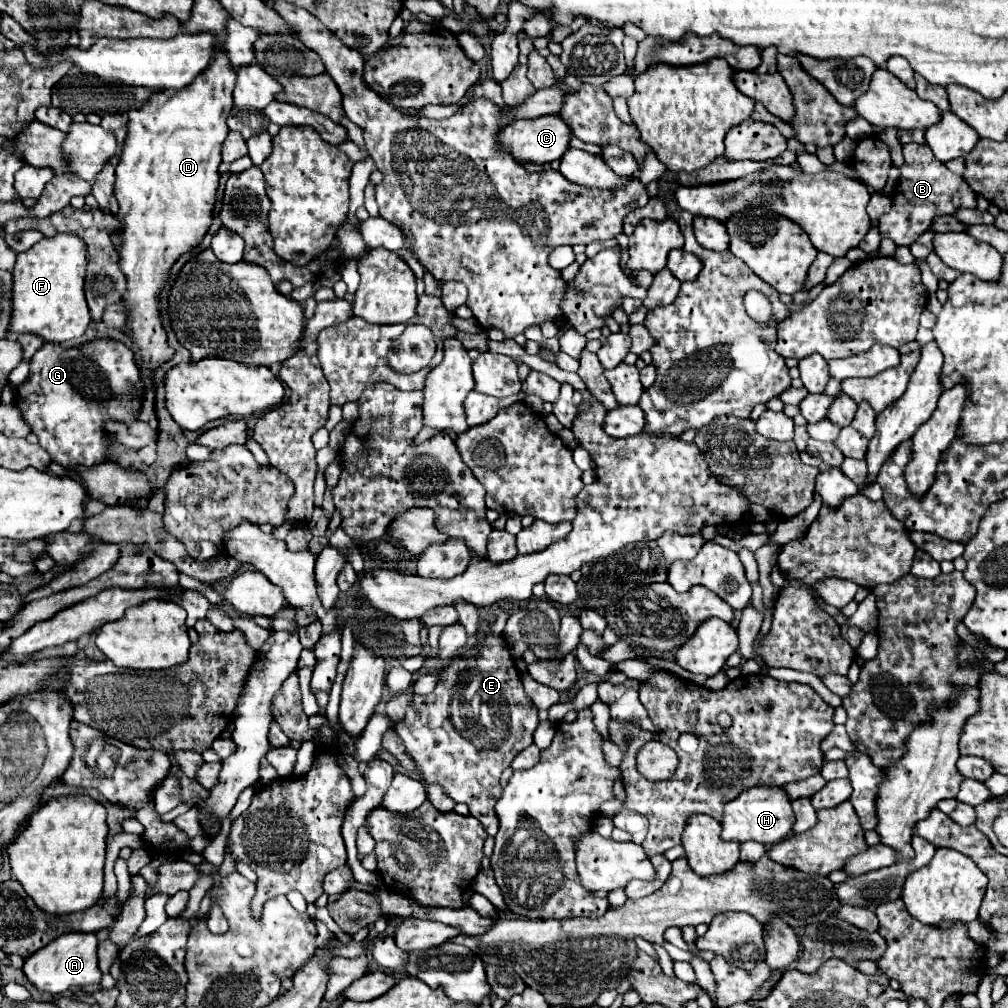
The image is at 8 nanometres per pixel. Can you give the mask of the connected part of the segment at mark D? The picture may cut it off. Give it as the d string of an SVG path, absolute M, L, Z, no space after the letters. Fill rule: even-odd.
M212 54L212 66L208 66L208 70L204 70L204 74L200 74L200 78L192 82L192 86L186 86L184 90L160 90L152 94L152 98L148 98L148 102L144 102L140 110L132 110L132 114L128 114L128 136L124 142L120 164L116 168L114 184L114 196L120 206L120 226L112 240L120 254L120 268L128 280L124 300L128 308L130 338L140 350L144 368L150 372L170 360L174 354L174 350L166 342L166 332L160 324L160 314L156 308L158 290L164 286L168 270L176 262L176 258L188 250L194 250L212 224L212 210L220 178L220 174L214 174L214 170L218 170L222 162L220 146L230 132L226 126L226 116L234 106L234 82L236 70L228 66L228 58L224 58L224 54Z

